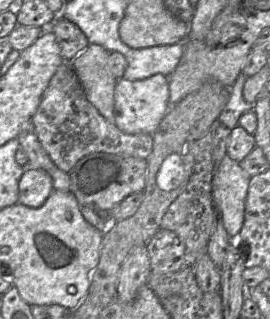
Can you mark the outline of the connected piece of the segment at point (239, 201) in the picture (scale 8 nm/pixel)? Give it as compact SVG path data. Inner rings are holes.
M226 155L217 166L212 185L213 203L230 237L238 235L245 219L251 176Z

